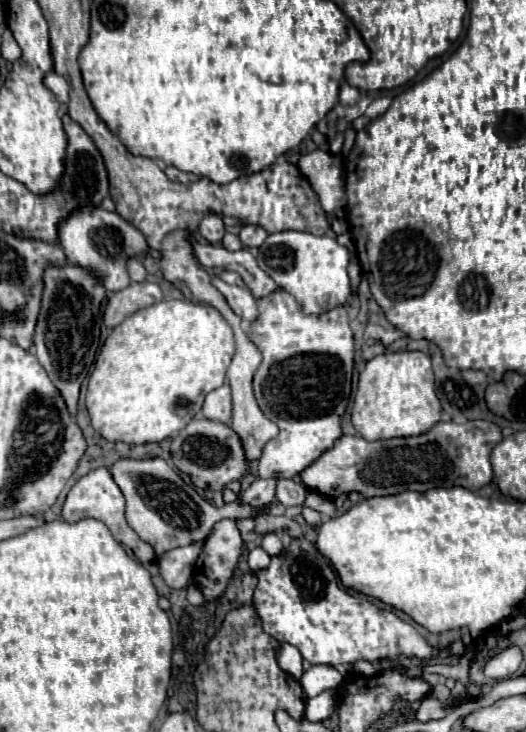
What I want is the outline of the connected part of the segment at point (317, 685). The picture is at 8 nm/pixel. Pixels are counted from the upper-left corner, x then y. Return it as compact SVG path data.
M312 665L302 677L300 683L308 697L316 697L328 689L336 689L342 683L342 675L332 669L332 665Z

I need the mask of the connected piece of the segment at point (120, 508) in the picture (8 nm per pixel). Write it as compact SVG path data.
M100 467L100 469L94 469L90 471L88 475L84 475L68 493L66 501L64 501L64 507L62 507L62 517L64 521L68 523L76 523L80 519L86 519L86 517L92 517L92 519L98 519L102 523L106 523L106 527L112 531L114 539L124 545L124 547L130 547L132 553L142 561L142 563L152 563L154 561L154 549L144 543L126 523L124 519L124 495L120 491L120 487L114 483L112 479L112 473L108 467Z

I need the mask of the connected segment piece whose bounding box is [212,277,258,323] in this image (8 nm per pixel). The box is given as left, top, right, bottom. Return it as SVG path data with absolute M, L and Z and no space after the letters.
M214 277L212 279L214 287L226 297L228 305L232 307L232 311L244 319L246 323L252 323L256 321L258 317L258 309L256 309L256 299L252 297L252 293L248 289L242 289L242 287L236 287L236 285L228 285L224 283L220 277Z

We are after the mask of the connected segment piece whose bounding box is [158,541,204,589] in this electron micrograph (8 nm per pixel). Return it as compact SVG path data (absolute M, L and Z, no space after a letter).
M196 541L196 543L186 545L186 547L172 549L158 559L160 575L166 581L166 585L170 585L174 589L188 587L188 581L192 575L190 563L196 563L202 547L204 547L204 541Z

